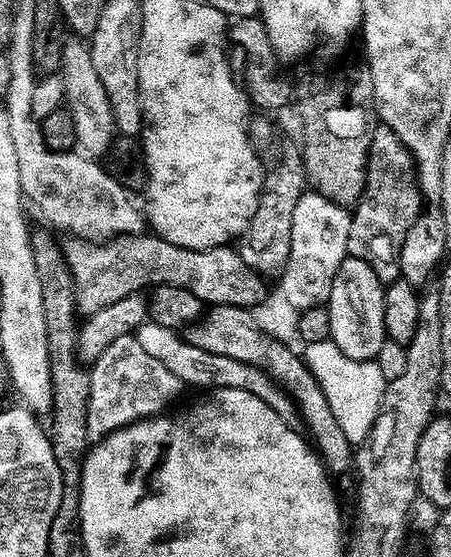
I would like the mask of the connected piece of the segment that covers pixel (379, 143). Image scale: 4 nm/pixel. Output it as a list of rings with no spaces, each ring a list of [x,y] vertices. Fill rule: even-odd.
[[[379,124],[376,127],[376,130],[374,127],[369,134],[369,169],[365,187],[367,199],[358,203],[353,214],[354,221],[351,224],[352,236],[349,243],[349,254],[352,258],[381,253],[383,245],[387,242],[387,238],[383,234],[402,235],[405,227],[412,221],[412,211],[407,211],[403,206],[417,205],[416,207],[418,207],[420,205],[418,196],[410,190],[411,182],[407,179],[406,168],[399,166],[399,154],[404,153],[401,140],[387,126]],[[366,229],[375,235],[372,238],[362,238],[367,232]]]

